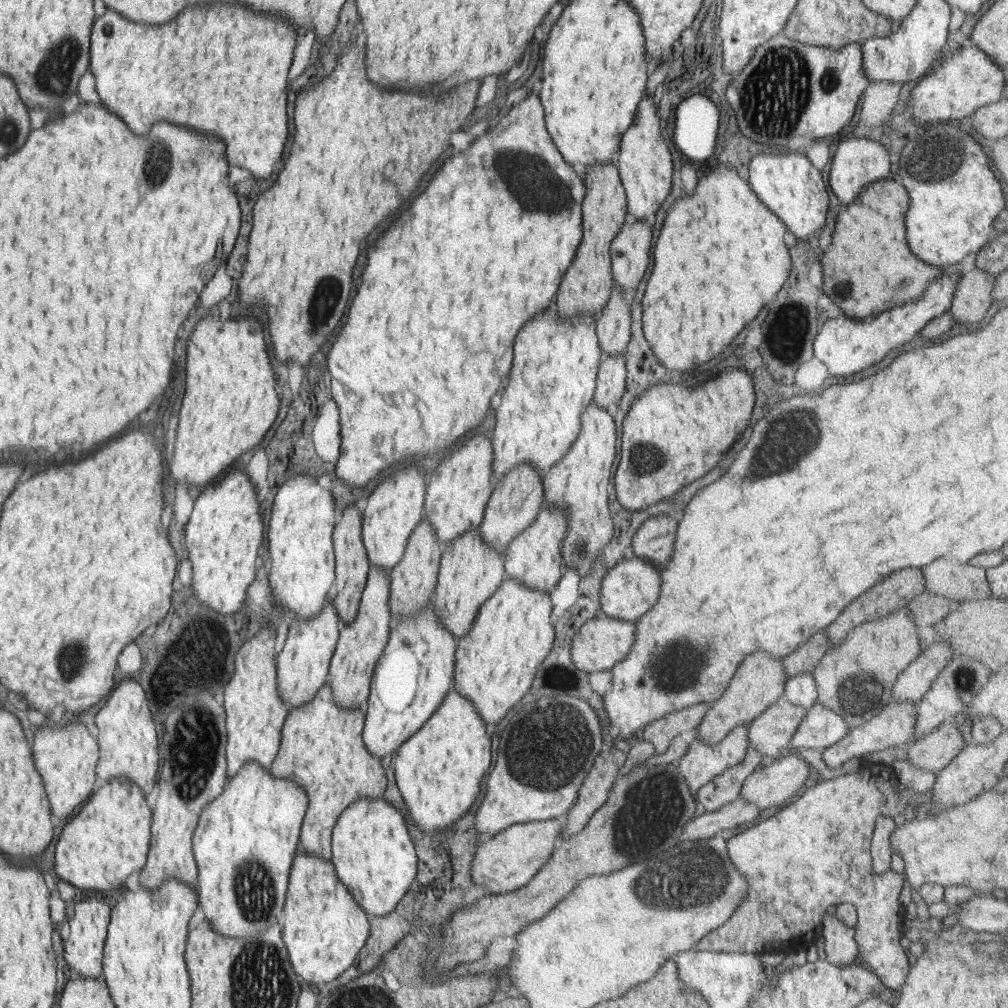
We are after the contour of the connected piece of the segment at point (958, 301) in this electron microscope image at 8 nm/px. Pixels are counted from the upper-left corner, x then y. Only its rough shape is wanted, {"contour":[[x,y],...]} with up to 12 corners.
{"contour":[[978,266],[960,274],[948,310],[977,325],[993,303],[996,276]]}

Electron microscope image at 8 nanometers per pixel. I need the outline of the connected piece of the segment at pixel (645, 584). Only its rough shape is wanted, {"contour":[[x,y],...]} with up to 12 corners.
{"contour":[[623,558],[602,579],[600,615],[636,623],[658,602],[660,568]]}

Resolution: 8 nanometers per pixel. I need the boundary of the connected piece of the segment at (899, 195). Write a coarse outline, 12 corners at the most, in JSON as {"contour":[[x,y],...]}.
{"contour":[[870,183],[824,254],[830,300],[872,318],[922,297],[942,267],[906,240],[910,197]]}

